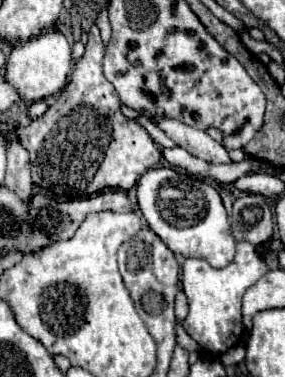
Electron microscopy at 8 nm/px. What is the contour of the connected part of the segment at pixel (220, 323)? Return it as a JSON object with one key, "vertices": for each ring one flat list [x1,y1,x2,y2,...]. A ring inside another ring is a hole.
{"vertices":[[246,240,238,242,233,261,229,267,223,269,209,267,209,263,203,259,185,259,180,275,183,291,189,299,189,315,183,321,185,331,211,355,219,355,239,345,243,335,241,297,267,271,269,271,267,263,257,255,254,246]]}

